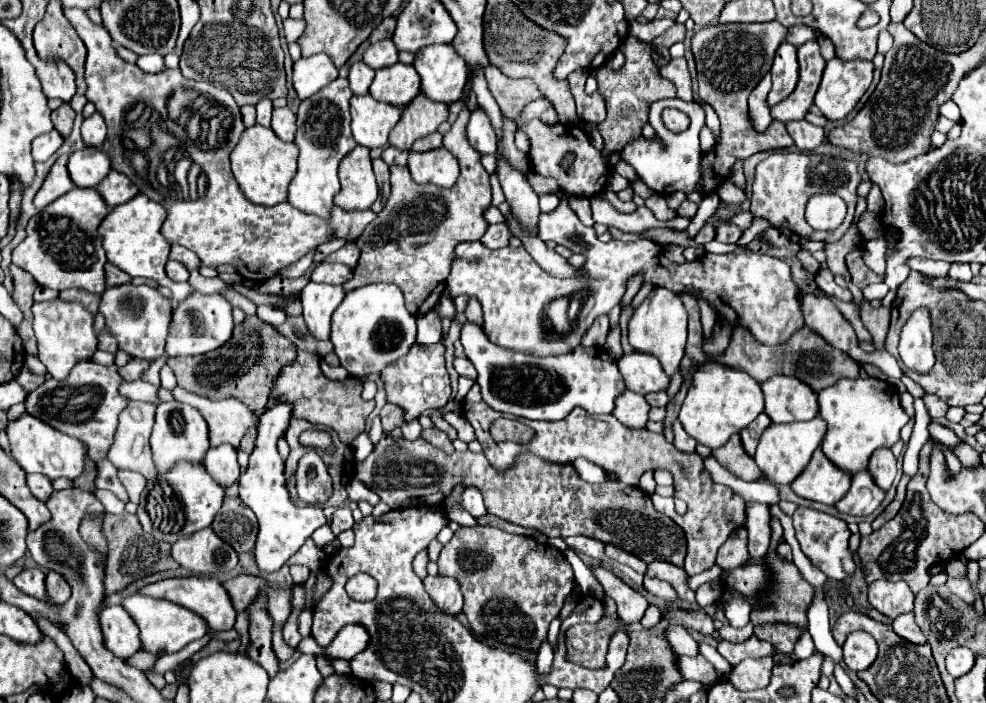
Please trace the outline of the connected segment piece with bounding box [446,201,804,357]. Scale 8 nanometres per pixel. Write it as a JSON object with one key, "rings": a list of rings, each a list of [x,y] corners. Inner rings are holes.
{"rings":[[[562,201],[552,213],[540,213],[540,237],[552,239],[558,245],[568,247],[572,253],[584,255],[586,263],[582,265],[582,273],[572,279],[556,279],[544,273],[524,247],[490,251],[480,241],[460,243],[456,247],[456,261],[446,279],[450,298],[463,293],[476,297],[484,311],[484,333],[488,331],[488,339],[500,347],[538,357],[572,351],[580,345],[582,335],[594,319],[620,303],[628,279],[636,273],[644,277],[644,283],[654,287],[666,287],[674,293],[702,297],[732,329],[744,327],[764,345],[784,343],[804,325],[804,315],[798,301],[800,289],[792,281],[790,265],[776,257],[754,253],[748,247],[738,245],[734,253],[726,255],[706,253],[702,259],[684,261],[678,265],[664,255],[662,245],[656,243],[654,249],[654,241],[646,237],[636,241],[612,239],[602,243],[594,229],[586,227],[568,207],[568,201]],[[558,297],[574,299],[574,305],[570,307],[570,329],[566,333],[554,331],[544,315],[544,307]]]}

